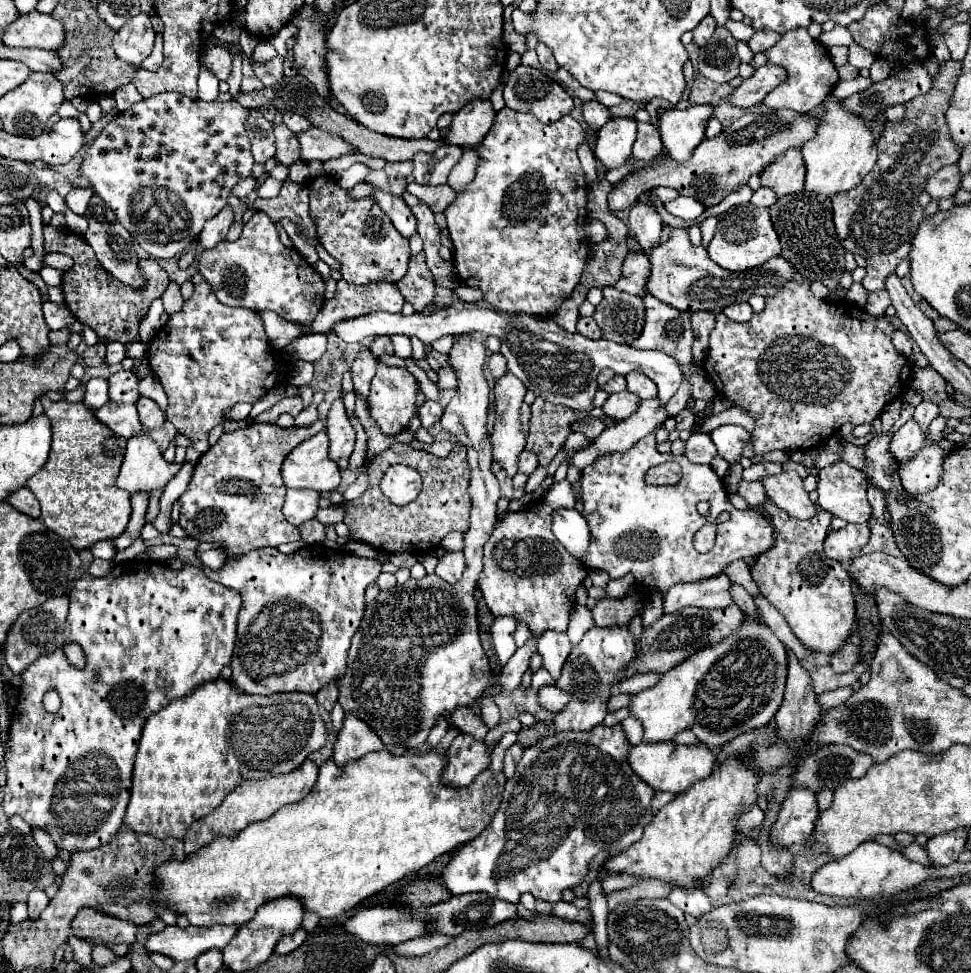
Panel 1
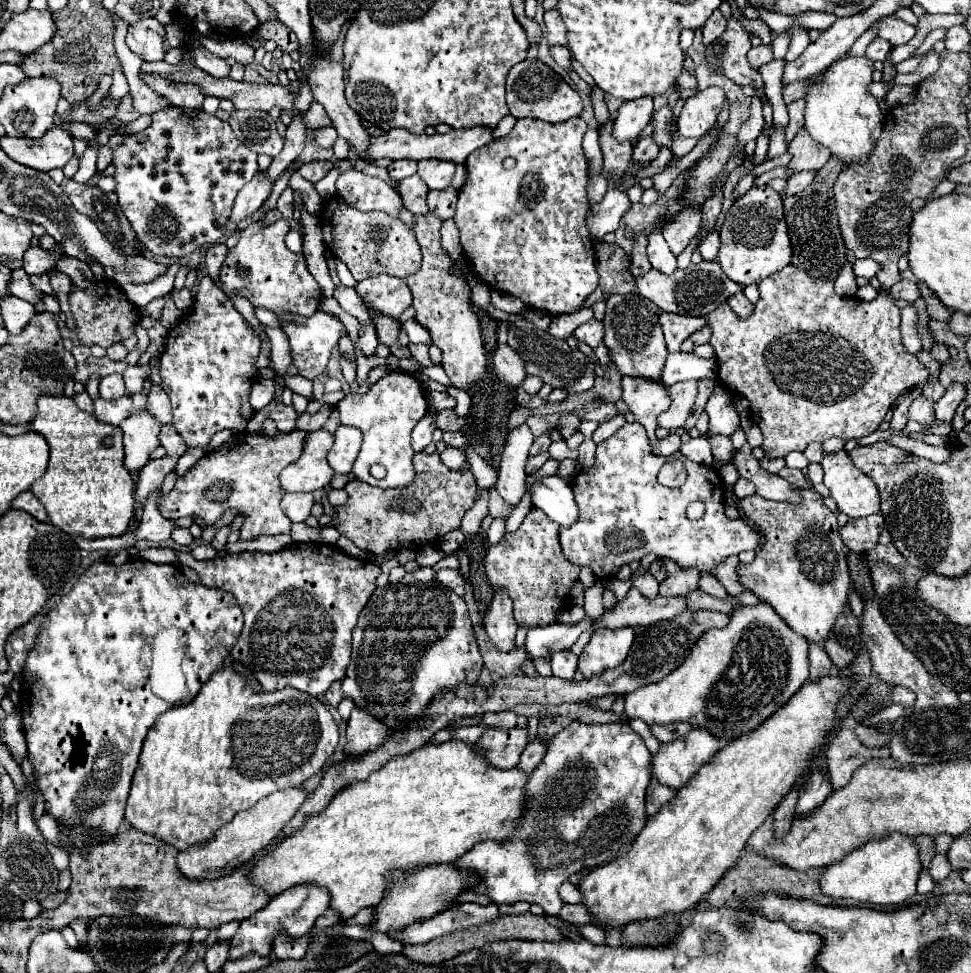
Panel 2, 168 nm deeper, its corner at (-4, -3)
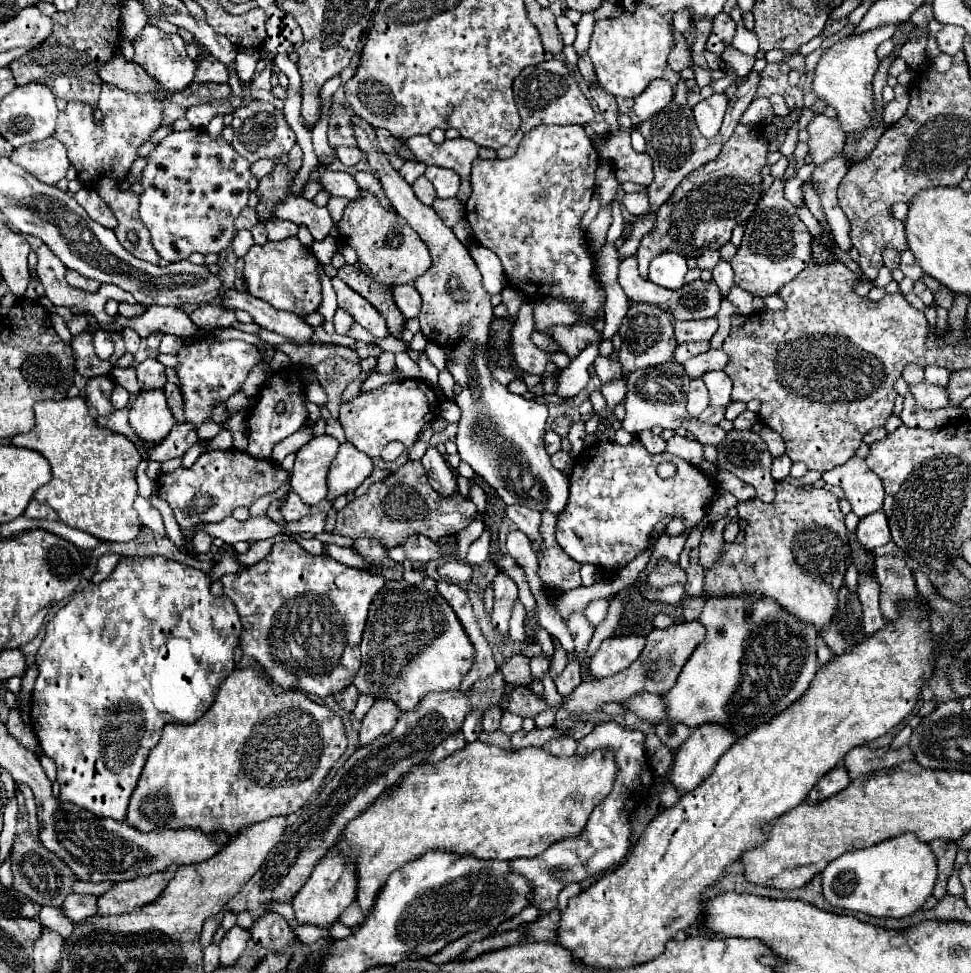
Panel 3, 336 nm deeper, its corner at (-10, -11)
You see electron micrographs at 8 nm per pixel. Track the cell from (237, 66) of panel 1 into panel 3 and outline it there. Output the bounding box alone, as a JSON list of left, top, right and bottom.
[236,48,260,82]

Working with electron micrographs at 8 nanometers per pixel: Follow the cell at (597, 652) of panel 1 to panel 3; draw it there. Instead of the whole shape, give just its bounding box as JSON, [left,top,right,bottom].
[590,634,644,678]

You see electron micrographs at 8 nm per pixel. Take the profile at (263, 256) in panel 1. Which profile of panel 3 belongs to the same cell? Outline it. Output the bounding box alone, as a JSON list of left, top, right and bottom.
[244,236,322,316]

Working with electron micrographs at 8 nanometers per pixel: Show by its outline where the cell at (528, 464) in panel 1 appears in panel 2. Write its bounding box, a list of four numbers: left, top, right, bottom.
[530,432,552,456]

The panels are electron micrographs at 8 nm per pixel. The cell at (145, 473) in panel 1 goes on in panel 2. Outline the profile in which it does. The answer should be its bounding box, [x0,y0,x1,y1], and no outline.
[120,408,162,472]

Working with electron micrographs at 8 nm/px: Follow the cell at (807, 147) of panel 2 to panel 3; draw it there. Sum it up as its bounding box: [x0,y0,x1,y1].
[808,114,846,166]

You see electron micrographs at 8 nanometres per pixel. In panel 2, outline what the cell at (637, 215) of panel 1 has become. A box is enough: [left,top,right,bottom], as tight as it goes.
[648,232,678,274]

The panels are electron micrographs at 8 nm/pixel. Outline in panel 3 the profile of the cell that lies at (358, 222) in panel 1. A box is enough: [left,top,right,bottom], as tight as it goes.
[338,192,432,284]

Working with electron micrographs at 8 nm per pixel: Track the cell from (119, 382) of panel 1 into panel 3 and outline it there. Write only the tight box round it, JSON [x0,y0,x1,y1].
[136,358,166,392]

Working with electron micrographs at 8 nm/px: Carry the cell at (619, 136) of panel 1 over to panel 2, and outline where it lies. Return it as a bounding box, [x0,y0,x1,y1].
[614,96,654,142]

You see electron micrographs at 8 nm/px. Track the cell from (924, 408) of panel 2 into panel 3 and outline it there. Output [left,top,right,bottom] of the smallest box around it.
[910,380,948,410]

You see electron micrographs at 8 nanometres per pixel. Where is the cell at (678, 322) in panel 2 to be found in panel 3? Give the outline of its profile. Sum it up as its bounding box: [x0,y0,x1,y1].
[674,318,718,344]

